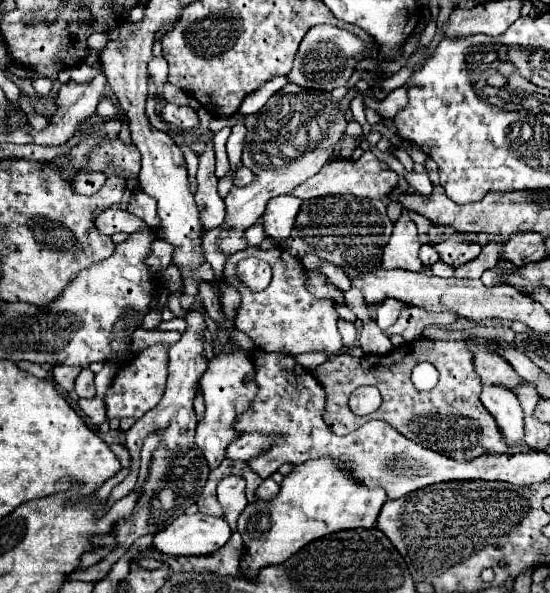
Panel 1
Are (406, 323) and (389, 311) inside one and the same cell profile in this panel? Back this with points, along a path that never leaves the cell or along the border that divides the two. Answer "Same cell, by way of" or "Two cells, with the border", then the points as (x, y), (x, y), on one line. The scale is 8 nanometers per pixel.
Two cells, with the border (384, 332), (386, 332), (386, 330), (388, 330), (389, 327), (392, 327), (397, 322), (397, 319), (401, 314), (402, 308), (406, 308), (407, 305)

